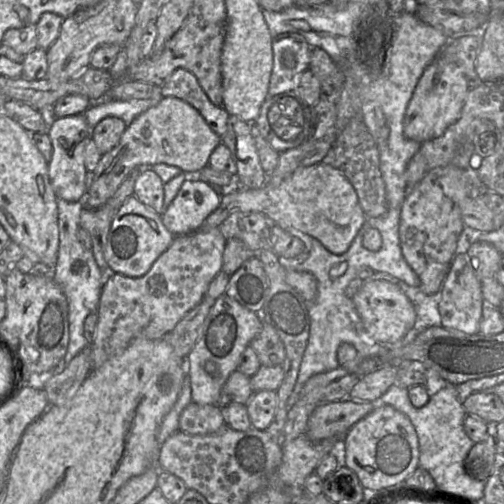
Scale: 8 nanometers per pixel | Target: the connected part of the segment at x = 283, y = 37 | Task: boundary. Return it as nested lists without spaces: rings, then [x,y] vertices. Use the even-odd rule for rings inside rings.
[[[282,33],[272,39],[272,50],[268,96],[295,89],[300,75],[309,69],[311,47],[298,33]]]

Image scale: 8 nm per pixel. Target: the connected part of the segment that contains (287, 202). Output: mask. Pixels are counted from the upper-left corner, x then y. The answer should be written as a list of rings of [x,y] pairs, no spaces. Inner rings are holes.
[[[323,161],[299,167],[279,185],[265,183],[261,188],[249,189],[235,181],[232,188],[219,193],[219,206],[205,219],[202,228],[219,227],[233,212],[260,212],[274,224],[316,238],[333,254],[346,252],[368,220],[351,182],[339,169]]]

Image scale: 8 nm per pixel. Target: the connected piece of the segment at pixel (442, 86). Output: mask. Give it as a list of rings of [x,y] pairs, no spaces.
[[[436,57],[425,68],[407,106],[403,120],[405,137],[419,143],[440,137],[458,120],[469,90],[467,80],[459,67],[451,60]]]

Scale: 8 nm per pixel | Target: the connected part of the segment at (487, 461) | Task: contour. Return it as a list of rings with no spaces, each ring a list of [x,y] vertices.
[[[491,432],[485,441],[475,443],[465,459],[465,472],[472,479],[486,482],[492,473],[495,438]]]

